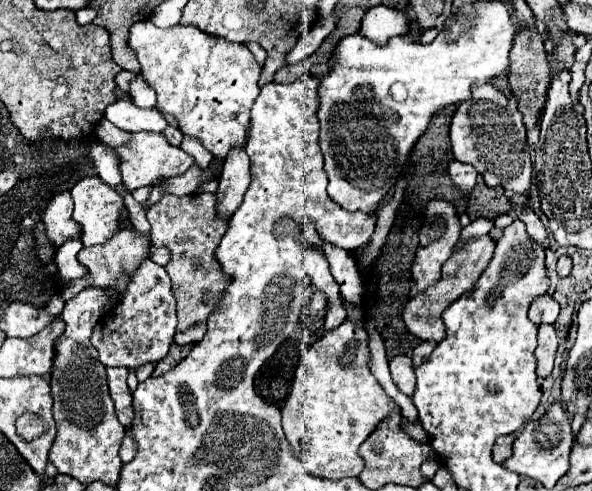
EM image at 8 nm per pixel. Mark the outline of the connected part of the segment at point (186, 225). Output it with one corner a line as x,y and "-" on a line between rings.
207,192
189,196
167,194
147,210
151,242
171,250
171,262
165,266
165,270
171,278
171,290
177,300
179,324
175,332
175,344
195,344
205,336
207,316
213,312
229,284
229,278
219,270
213,254
227,230
227,220
217,220
215,216
215,200
215,194

